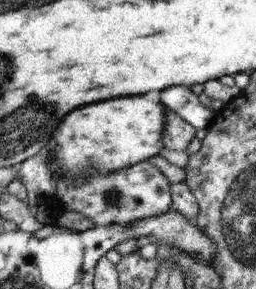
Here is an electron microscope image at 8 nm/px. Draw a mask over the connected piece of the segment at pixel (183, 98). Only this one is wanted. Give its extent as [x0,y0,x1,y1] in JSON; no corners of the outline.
[160,86,217,130]

